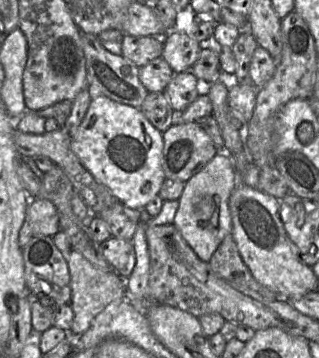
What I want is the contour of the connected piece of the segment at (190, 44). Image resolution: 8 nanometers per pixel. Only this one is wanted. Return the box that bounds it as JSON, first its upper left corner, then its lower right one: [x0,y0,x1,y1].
[161,30,202,73]

